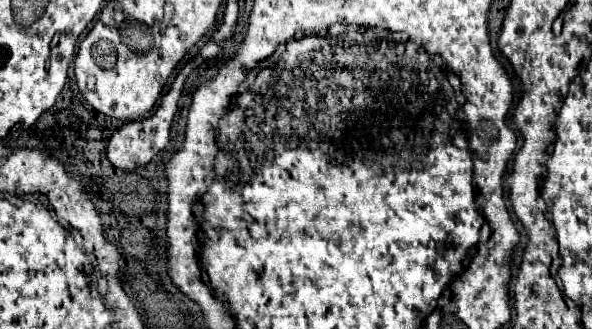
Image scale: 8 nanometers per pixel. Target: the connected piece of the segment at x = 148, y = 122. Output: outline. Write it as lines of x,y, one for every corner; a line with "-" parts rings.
177,77
171,85
171,91
161,99
161,105
157,107
155,115
151,115
149,119
143,119
143,121
133,121
133,123
127,123
123,125
121,129
117,129
109,143
107,143
107,157
109,161
119,167
119,169
125,169
125,171
133,171
141,165
147,165
159,151
163,151
169,143
169,137
171,137
171,119
175,117
177,113
177,101
181,97
181,91
183,91
183,83
185,83
187,77

